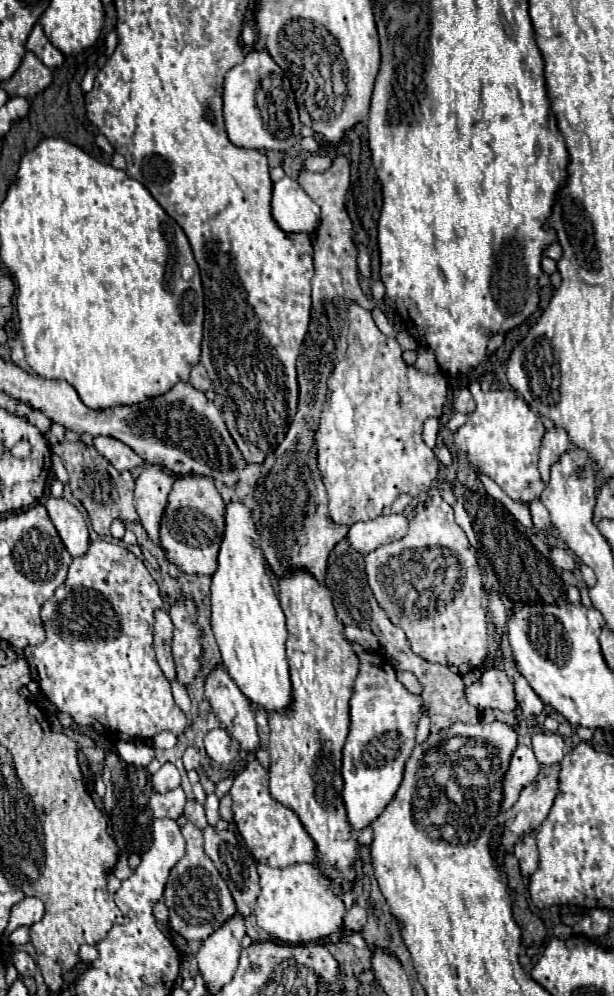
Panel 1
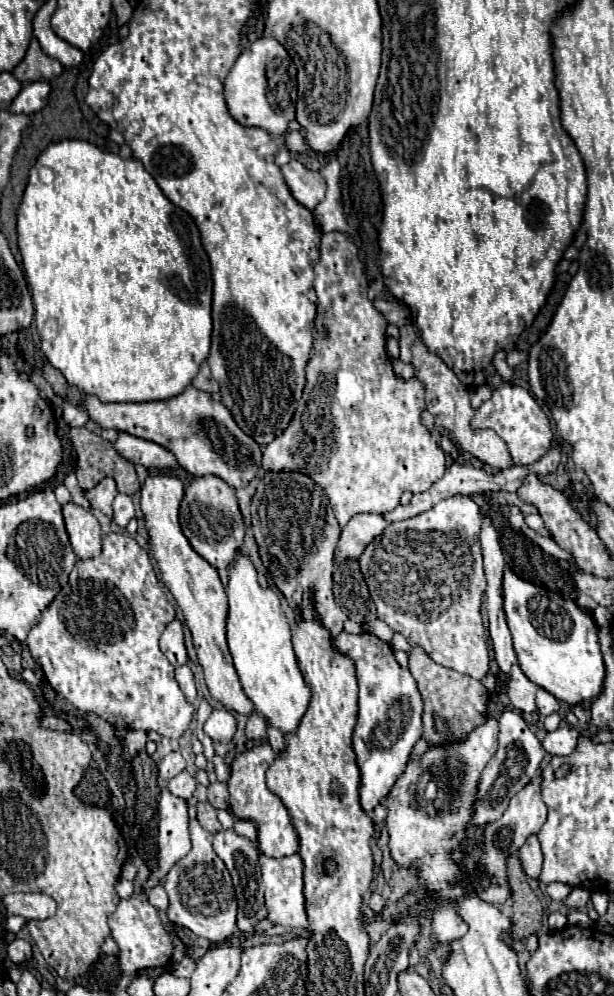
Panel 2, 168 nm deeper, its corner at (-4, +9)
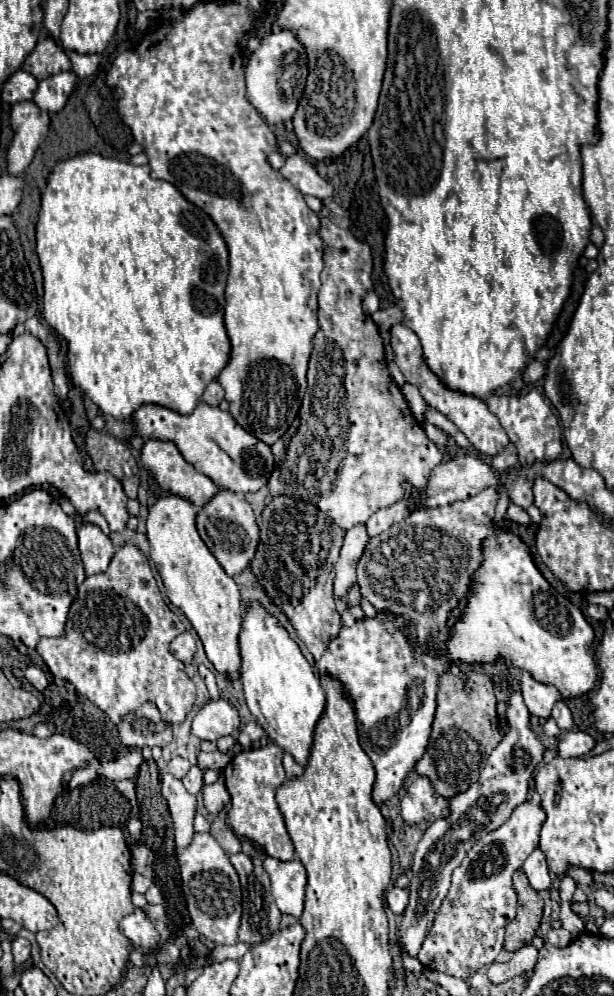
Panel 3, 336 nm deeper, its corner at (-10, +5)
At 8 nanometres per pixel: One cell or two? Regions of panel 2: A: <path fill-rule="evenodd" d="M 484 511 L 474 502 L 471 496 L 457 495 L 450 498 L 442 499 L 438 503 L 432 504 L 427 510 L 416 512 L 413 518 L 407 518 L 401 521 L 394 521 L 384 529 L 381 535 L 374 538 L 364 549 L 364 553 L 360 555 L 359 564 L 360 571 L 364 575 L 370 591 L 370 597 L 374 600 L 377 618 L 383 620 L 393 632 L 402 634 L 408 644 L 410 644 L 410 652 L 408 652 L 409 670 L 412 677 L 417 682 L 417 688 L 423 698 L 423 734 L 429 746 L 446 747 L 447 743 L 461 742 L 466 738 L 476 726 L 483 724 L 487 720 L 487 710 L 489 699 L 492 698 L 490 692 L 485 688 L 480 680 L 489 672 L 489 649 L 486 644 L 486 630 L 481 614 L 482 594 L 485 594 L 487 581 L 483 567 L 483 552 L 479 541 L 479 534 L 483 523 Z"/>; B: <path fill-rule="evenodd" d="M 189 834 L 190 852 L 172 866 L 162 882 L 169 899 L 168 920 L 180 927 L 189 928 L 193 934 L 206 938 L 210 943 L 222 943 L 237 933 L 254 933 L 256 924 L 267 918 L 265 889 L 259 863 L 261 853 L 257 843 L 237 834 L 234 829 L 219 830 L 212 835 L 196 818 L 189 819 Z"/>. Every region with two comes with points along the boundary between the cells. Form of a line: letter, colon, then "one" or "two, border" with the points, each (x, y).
A: two, border (411, 646), (419, 645), (439, 664), (461, 671), (479, 681)
B: two, border (213, 835), (213, 850), (231, 878), (237, 903), (236, 927), (239, 932)

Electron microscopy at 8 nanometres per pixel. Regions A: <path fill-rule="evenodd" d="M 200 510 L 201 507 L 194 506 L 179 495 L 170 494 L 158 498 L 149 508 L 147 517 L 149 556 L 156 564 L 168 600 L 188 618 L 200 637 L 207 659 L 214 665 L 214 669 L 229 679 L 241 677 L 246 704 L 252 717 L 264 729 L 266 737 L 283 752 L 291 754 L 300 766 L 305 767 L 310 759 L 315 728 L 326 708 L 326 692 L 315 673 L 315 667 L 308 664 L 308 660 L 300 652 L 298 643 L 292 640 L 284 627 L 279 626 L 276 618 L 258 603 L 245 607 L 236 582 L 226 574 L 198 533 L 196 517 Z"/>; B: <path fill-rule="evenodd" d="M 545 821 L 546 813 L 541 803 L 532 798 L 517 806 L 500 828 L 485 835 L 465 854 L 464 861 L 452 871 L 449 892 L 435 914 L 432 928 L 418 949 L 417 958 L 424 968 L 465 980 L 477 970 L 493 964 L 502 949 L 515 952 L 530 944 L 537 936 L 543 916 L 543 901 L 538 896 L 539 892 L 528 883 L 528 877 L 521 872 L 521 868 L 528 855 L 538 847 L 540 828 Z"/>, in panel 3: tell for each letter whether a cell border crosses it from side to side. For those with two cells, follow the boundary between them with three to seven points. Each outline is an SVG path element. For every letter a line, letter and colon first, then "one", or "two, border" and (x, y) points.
A: two, border (247, 607), (238, 635), (240, 655), (238, 673), (240, 675)
B: two, border (520, 870), (517, 869), (512, 874), (517, 905), (515, 915), (505, 927), (503, 948)

